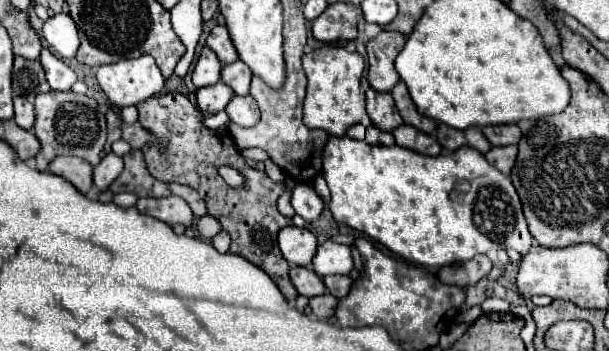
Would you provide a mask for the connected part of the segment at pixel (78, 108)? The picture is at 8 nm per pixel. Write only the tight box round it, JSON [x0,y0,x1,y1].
[35,91,107,171]

